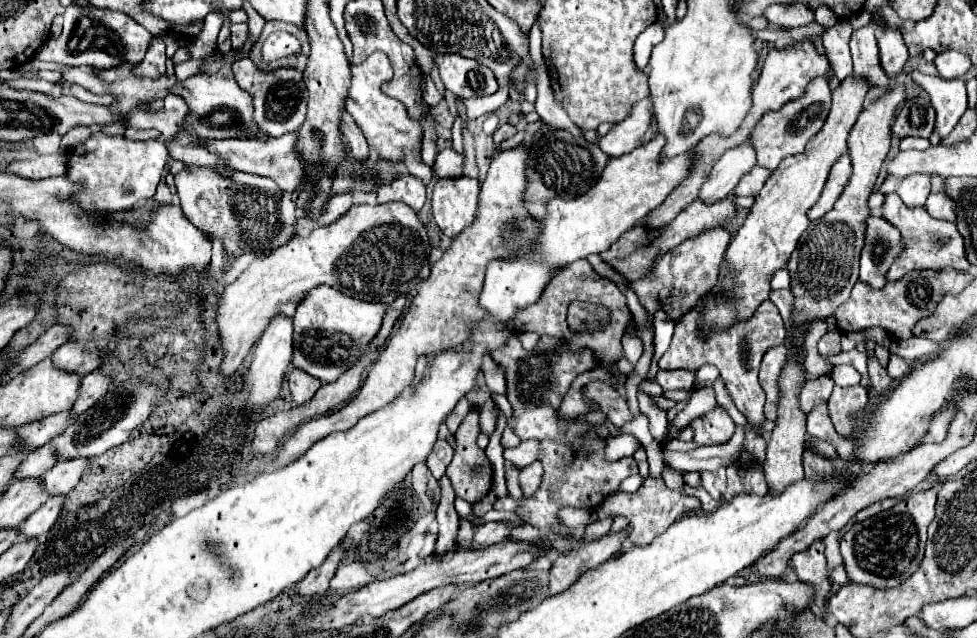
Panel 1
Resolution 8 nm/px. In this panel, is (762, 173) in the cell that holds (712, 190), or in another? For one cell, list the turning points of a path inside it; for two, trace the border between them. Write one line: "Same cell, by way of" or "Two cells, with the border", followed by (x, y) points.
Two cells, with the border (734, 194), (734, 188), (736, 187), (736, 184), (738, 184), (738, 182), (742, 179), (742, 176), (745, 176), (755, 165), (757, 165)

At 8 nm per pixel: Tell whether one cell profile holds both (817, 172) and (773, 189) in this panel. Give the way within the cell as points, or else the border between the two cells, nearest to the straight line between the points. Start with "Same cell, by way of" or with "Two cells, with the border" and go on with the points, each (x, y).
Same cell, by way of (793, 178)

